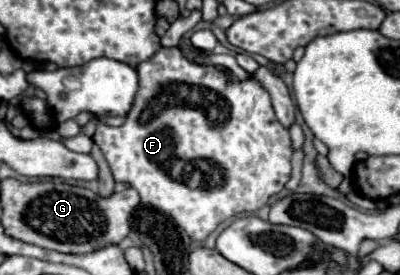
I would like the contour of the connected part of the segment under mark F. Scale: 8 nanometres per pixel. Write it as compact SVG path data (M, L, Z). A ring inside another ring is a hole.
M163 47L159 53L155 53L155 57L151 57L149 61L143 61L137 67L137 75L139 75L139 89L137 89L133 107L127 113L123 125L111 127L111 125L105 125L99 117L93 117L91 121L97 125L95 135L93 135L93 141L103 151L103 155L105 155L105 159L107 159L111 171L113 171L113 177L117 181L125 181L133 189L137 189L139 195L141 195L141 203L143 205L151 205L153 209L159 209L159 211L165 211L167 215L171 215L177 221L177 225L183 227L193 241L205 241L205 237L211 231L215 231L215 227L219 223L223 223L225 219L229 219L233 215L261 209L263 205L267 205L269 197L277 195L285 187L285 183L291 179L291 155L293 155L293 147L291 147L289 131L277 121L275 111L271 107L269 93L253 77L249 81L235 83L229 77L223 77L223 73L219 73L217 67L213 67L213 65L207 67L207 65L197 65L197 63L187 61L183 57L183 53L181 53L179 47L171 47L171 49L165 49Z

